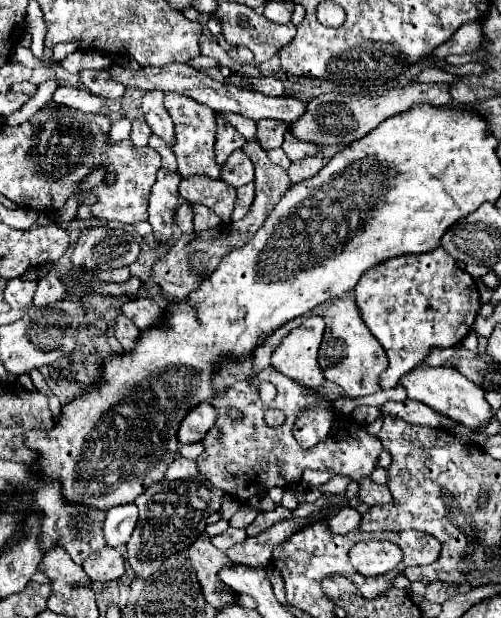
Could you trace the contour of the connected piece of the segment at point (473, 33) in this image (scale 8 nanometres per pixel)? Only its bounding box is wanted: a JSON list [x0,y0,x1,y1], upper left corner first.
[434,22,484,58]

